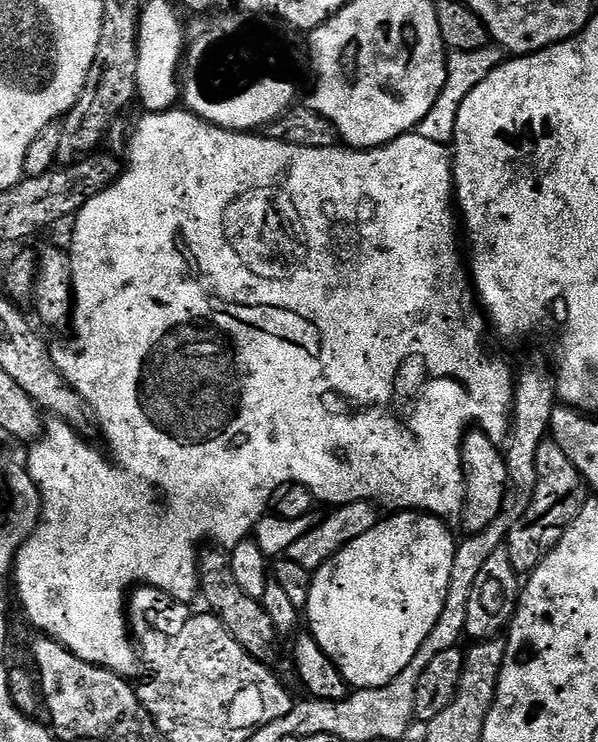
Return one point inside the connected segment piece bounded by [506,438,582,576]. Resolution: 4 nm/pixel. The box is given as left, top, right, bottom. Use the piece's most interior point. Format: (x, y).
(556, 478)

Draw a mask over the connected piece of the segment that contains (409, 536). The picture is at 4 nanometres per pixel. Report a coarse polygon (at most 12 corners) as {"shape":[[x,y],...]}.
{"shape":[[400,510],[315,569],[306,624],[353,689],[406,669],[457,537]]}

